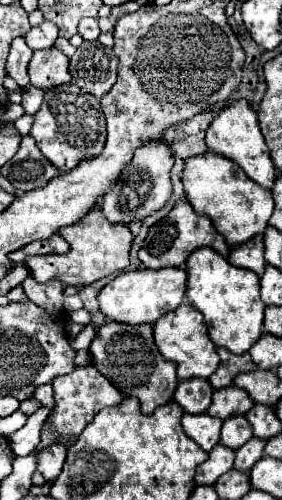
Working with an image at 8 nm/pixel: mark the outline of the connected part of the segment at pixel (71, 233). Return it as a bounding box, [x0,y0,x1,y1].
[24,206,132,286]

